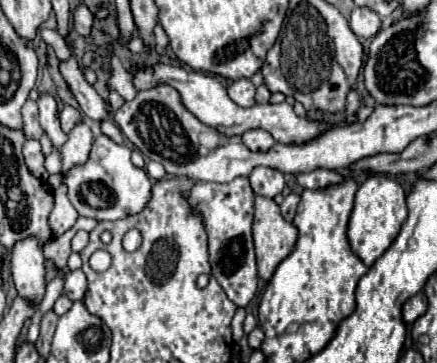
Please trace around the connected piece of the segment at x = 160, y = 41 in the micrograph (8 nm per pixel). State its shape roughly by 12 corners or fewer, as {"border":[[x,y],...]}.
{"border":[[155,25],[155,51],[159,55],[165,53],[169,43],[163,27]]}

